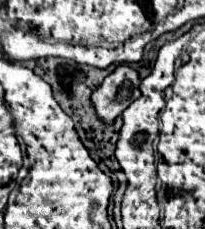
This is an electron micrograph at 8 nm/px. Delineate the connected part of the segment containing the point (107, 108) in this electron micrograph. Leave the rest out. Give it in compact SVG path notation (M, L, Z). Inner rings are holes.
M119 65L113 73L105 77L99 89L91 95L97 115L105 123L113 123L115 117L119 117L127 109L127 105L141 95L139 85L141 85L139 73L129 65Z

